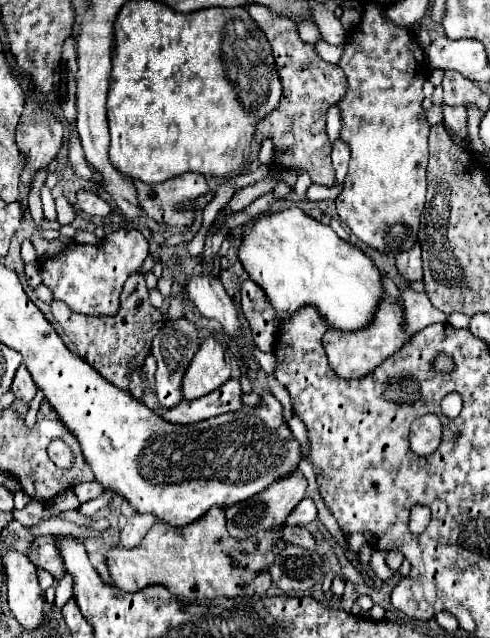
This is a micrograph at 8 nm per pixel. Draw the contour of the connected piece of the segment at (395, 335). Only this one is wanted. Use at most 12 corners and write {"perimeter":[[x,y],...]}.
{"perimeter":[[383,300],[369,328],[327,330],[323,348],[345,380],[371,374],[409,336]]}

